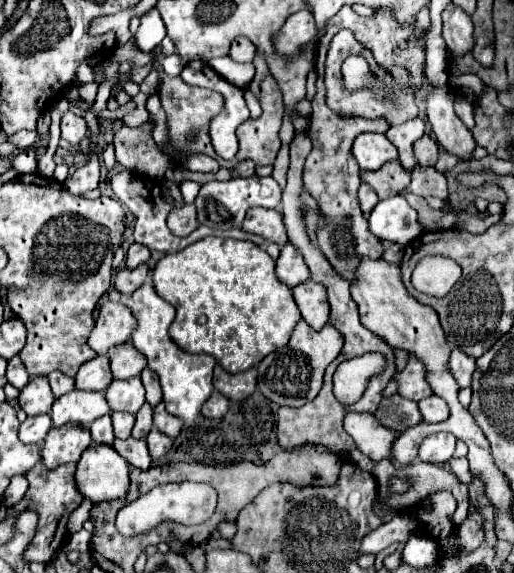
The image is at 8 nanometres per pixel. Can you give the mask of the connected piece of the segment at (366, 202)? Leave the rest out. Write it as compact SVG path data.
M361 183L361 187L359 187L359 201L361 201L361 209L363 209L365 215L379 203L375 189L367 183Z

